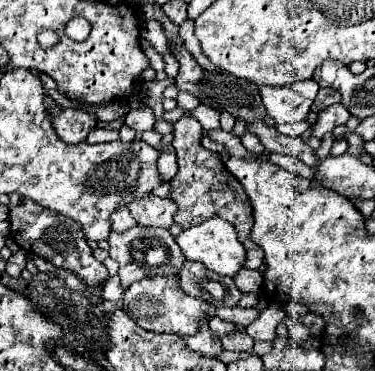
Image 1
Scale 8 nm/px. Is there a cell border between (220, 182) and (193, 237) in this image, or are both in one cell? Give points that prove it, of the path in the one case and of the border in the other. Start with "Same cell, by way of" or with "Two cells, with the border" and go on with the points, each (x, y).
Two cells, with the border (183, 229), (199, 225), (201, 222), (205, 222), (205, 220), (219, 217), (233, 224), (237, 231), (239, 242), (245, 244)

